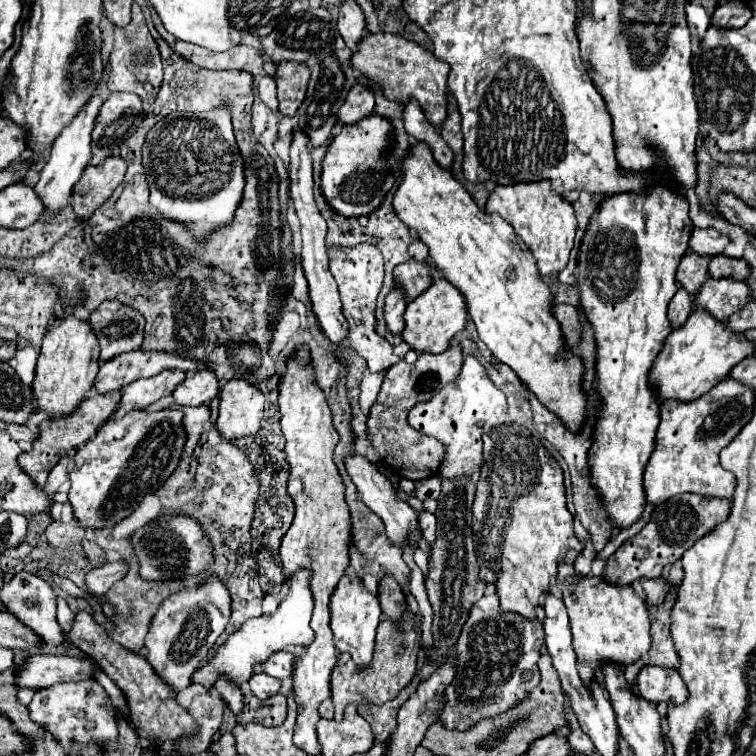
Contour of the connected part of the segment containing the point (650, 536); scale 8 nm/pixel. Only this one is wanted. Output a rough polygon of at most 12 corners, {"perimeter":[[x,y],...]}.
{"perimeter":[[684,493],[654,507],[610,559],[606,581],[654,579],[730,513]]}

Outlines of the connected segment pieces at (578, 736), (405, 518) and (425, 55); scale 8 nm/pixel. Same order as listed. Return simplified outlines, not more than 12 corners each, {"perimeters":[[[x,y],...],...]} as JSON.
{"perimeters":[[[568,701],[566,715],[570,719],[570,747],[584,755],[594,753],[594,743],[582,733]],[[358,453],[344,459],[362,503],[404,547],[418,541],[416,511]],[[392,33],[368,35],[352,67],[428,121],[446,121],[448,65]]]}

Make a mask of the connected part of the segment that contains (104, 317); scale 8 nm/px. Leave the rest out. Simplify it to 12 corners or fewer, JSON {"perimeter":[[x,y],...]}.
{"perimeter":[[120,301],[90,313],[100,361],[140,349],[144,317]]}

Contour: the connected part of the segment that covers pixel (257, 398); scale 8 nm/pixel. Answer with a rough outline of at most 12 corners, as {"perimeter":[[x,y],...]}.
{"perimeter":[[246,379],[220,391],[218,431],[226,439],[254,435],[264,393]]}

